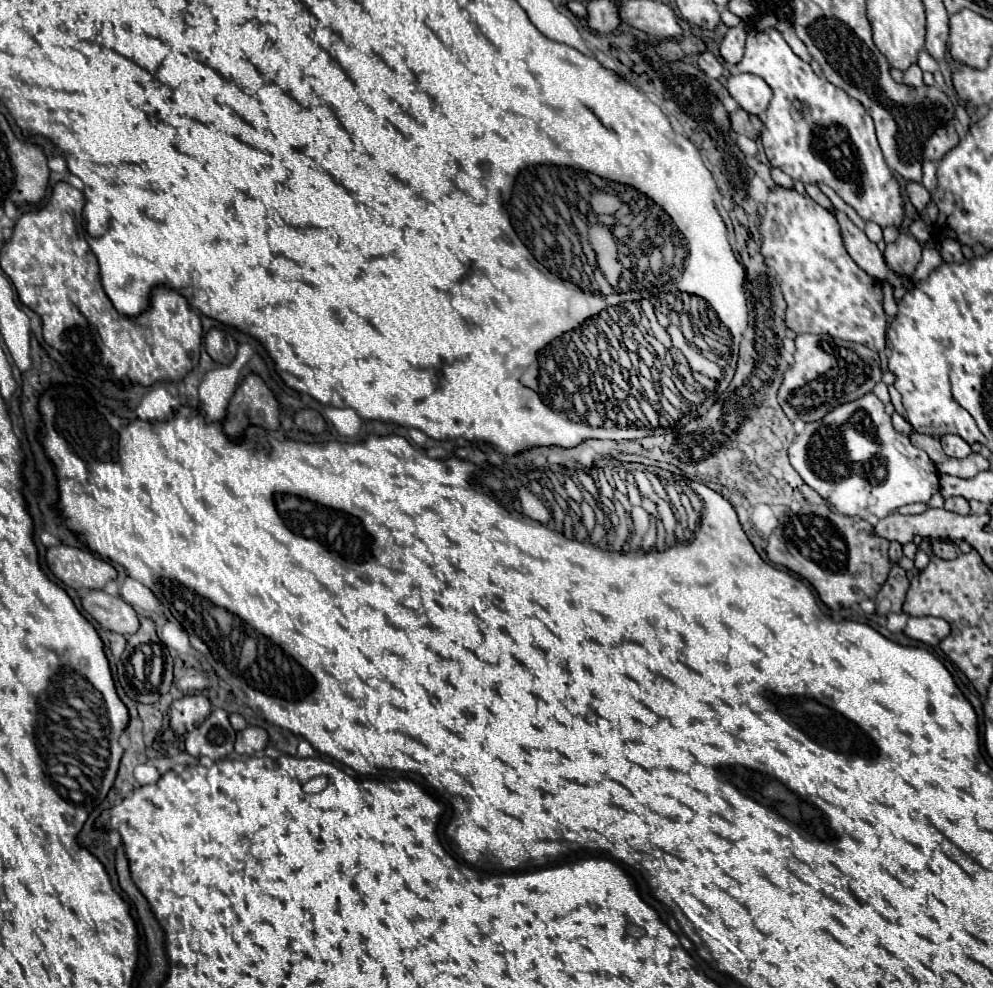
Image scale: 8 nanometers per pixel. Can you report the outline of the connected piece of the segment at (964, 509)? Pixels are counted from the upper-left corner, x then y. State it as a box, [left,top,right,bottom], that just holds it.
[945,497,969,515]

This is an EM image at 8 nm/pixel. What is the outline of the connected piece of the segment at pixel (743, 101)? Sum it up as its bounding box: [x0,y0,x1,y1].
[727,73,771,115]

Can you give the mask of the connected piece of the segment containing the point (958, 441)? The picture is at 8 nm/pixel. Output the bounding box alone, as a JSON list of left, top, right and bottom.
[941,435,971,457]

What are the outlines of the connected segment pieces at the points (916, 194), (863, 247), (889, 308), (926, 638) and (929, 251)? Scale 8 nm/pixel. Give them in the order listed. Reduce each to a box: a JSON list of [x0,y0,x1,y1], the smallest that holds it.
[[905,181,929,213],[831,209,911,289],[881,281,897,317],[905,617,949,645],[913,247,943,281]]

